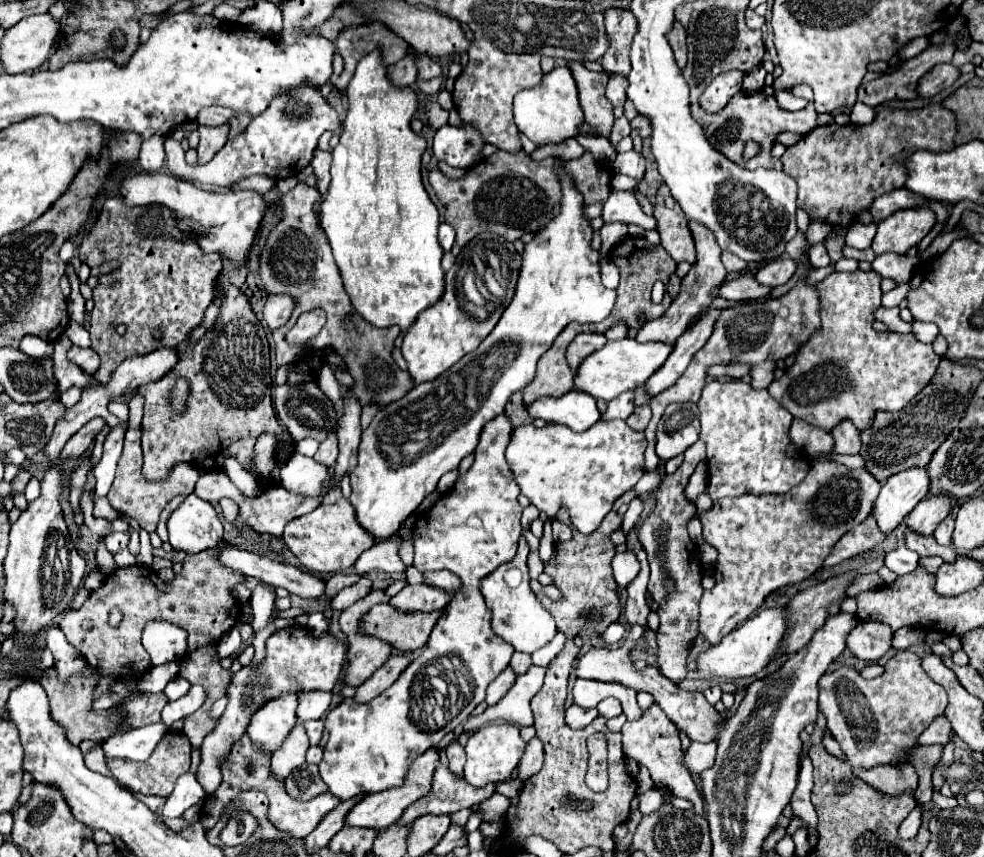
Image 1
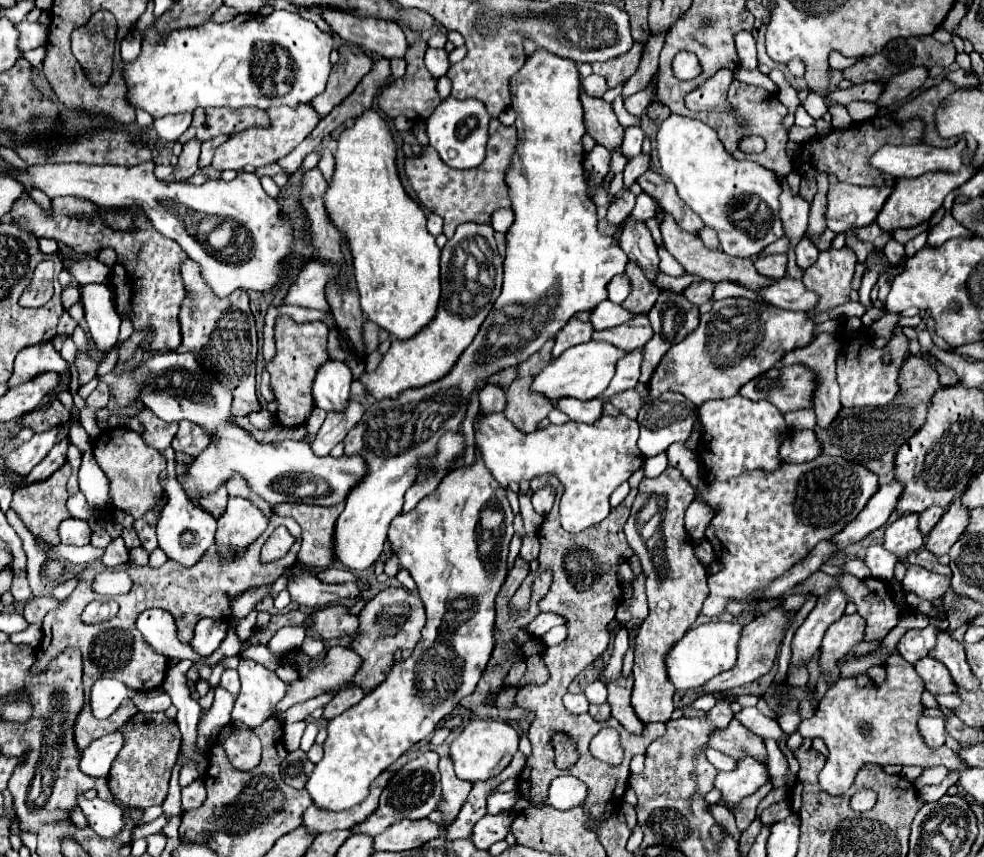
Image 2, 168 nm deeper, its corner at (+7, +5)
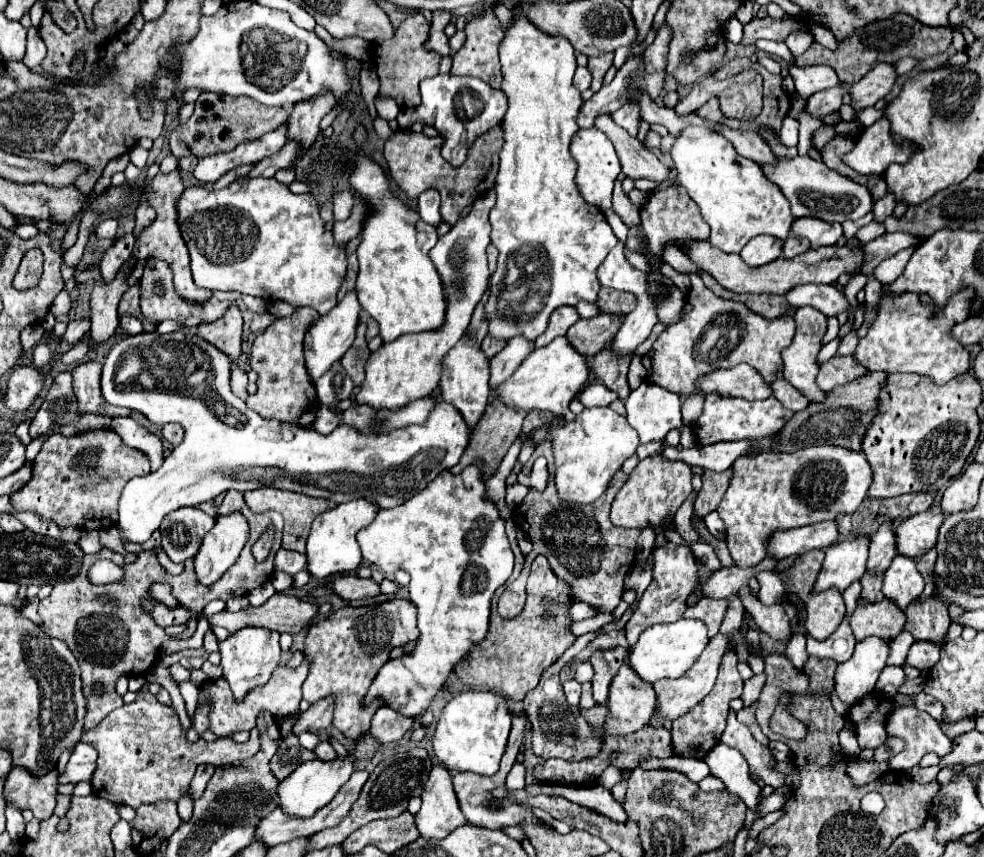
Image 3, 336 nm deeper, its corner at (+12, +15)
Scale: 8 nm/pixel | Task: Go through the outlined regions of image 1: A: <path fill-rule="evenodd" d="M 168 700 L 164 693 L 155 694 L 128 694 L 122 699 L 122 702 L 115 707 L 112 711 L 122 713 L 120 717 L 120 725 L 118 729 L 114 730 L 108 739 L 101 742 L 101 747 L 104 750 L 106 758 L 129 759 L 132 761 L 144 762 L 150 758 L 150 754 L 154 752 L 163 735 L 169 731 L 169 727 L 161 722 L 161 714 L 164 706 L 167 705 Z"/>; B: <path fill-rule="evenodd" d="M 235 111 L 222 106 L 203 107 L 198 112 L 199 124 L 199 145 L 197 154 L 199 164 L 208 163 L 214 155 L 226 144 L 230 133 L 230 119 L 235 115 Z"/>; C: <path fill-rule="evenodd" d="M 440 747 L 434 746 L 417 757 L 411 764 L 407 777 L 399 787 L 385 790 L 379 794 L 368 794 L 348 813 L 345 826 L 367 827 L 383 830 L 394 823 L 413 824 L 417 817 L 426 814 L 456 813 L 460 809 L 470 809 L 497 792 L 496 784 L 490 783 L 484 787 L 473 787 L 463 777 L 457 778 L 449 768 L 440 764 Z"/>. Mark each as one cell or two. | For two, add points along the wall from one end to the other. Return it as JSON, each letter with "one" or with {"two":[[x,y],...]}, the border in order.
{"A":{"two":[[160,722],[145,724],[120,734],[114,733]]},"B":{"two":[[228,123],[213,125],[199,126]]},"C":{"two":[[439,763],[430,779],[429,790],[413,802],[401,814],[397,822]]}}

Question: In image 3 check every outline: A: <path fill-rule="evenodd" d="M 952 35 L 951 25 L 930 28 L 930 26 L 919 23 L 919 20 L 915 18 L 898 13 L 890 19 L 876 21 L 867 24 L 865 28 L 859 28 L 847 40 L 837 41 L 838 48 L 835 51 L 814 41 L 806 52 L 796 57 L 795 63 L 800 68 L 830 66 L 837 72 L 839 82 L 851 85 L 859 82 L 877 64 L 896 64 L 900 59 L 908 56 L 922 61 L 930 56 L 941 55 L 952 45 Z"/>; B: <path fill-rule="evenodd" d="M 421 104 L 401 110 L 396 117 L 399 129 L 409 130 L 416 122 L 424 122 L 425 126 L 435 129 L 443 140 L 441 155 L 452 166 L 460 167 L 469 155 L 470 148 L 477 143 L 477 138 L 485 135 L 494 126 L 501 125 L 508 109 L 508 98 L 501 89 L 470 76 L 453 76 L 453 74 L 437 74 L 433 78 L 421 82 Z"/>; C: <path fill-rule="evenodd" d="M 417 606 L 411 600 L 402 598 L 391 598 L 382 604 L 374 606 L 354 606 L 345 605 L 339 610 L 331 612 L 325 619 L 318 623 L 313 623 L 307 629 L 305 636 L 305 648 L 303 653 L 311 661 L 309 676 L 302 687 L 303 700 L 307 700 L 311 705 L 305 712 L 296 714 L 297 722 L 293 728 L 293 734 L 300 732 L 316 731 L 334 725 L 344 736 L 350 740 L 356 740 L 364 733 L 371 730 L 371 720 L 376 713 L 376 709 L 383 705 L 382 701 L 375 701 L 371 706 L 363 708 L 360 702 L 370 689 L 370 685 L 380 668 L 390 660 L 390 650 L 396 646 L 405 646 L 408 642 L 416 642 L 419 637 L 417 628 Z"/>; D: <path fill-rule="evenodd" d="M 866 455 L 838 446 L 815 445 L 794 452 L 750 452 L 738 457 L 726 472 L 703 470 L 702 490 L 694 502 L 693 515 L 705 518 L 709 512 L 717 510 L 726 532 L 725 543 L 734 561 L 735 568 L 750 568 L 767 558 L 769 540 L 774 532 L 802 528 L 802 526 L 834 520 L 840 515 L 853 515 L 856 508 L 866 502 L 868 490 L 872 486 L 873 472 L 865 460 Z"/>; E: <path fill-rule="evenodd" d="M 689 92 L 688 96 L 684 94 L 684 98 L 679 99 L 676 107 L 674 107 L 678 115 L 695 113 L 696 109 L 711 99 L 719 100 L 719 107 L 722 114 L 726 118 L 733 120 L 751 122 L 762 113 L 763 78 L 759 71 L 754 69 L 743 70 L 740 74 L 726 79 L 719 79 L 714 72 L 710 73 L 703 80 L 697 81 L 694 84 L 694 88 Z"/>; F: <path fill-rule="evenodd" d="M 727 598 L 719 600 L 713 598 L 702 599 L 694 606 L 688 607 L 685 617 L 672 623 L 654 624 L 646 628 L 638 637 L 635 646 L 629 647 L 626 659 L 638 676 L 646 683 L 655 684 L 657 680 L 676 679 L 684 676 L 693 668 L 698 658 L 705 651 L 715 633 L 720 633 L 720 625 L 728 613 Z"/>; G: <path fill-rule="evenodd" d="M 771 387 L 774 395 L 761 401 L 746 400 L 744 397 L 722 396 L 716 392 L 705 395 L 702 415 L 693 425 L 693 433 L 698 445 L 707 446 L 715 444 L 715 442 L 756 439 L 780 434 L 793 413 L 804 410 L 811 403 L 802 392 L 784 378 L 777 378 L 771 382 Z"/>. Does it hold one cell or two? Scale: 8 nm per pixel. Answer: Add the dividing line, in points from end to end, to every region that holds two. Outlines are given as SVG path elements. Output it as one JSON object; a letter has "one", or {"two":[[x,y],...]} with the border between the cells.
{"A":"one","B":"one","C":{"two":[[311,704],[329,693],[333,694],[335,702],[332,723]]},"D":{"two":[[729,469],[730,477],[717,509]]},"E":"one","F":{"two":[[685,617],[700,619],[707,627],[710,637]]},"G":{"two":[[772,395],[782,404],[792,413]]}}

